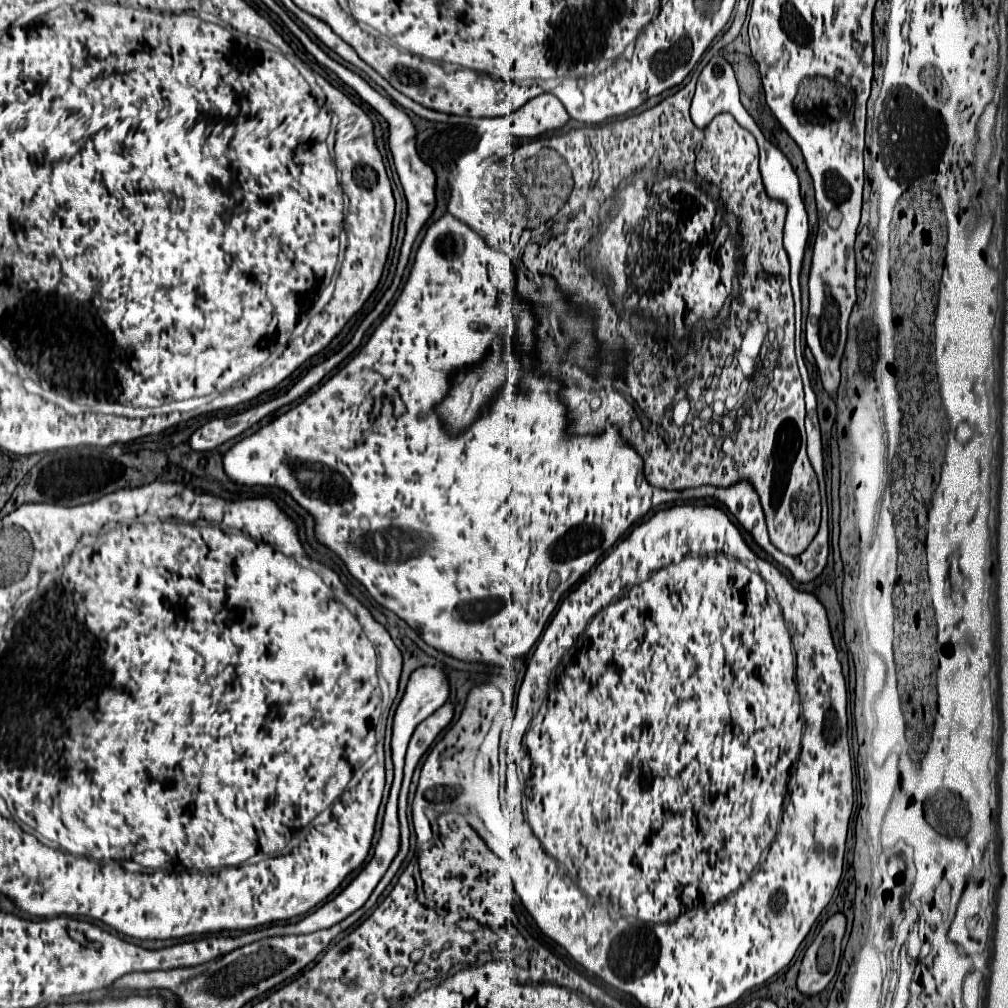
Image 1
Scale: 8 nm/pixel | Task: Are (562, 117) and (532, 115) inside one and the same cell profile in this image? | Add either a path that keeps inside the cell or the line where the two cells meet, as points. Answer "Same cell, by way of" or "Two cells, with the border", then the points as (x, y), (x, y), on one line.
Same cell, by way of (547, 118)

